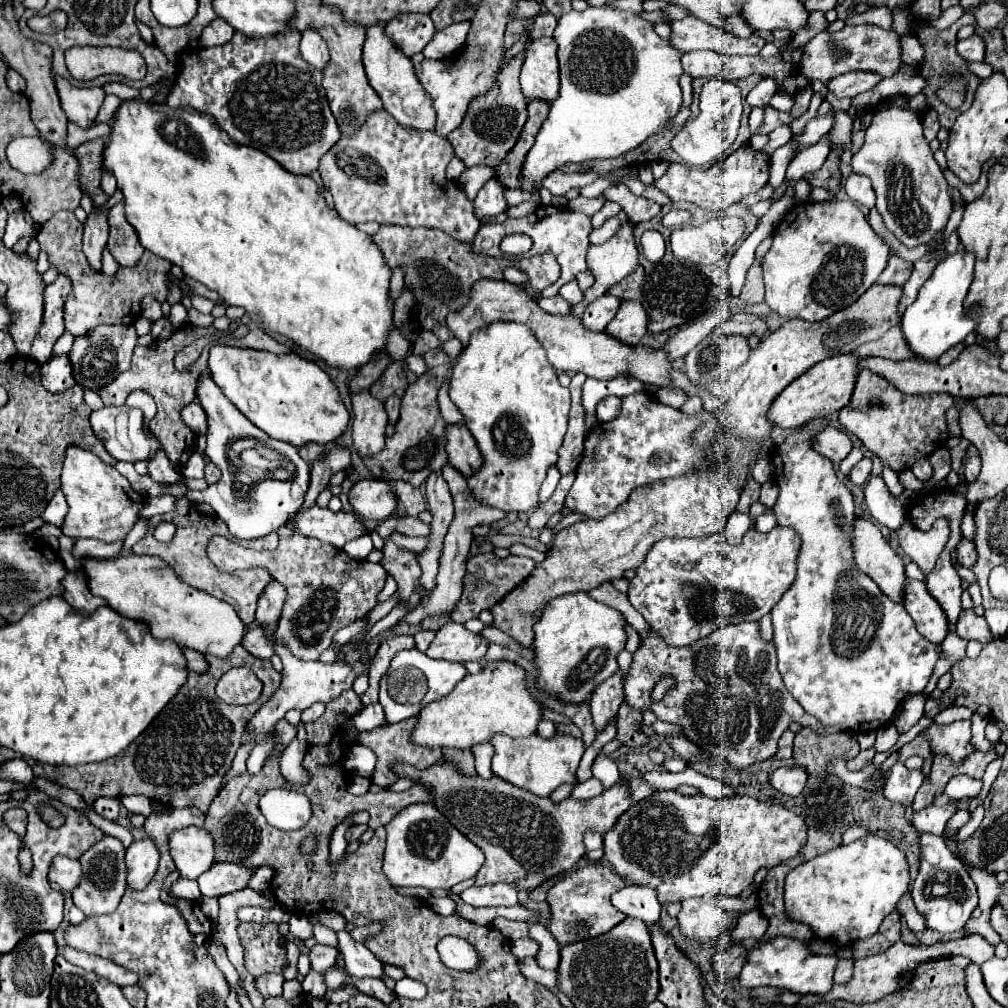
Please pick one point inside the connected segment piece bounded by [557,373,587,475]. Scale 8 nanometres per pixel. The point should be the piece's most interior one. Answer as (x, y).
(570, 451)

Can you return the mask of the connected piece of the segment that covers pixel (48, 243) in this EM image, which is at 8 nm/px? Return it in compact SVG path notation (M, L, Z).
M59 211L37 233L41 249L49 253L49 263L57 265L59 273L67 275L73 281L73 291L69 293L65 303L65 329L71 335L85 335L97 325L131 325L139 317L141 299L145 295L153 295L161 303L165 301L167 271L171 269L171 263L167 259L145 251L137 265L121 267L113 277L107 277L105 273L95 273L95 269L91 269L91 265L83 257L81 229L81 221L77 221L71 211Z

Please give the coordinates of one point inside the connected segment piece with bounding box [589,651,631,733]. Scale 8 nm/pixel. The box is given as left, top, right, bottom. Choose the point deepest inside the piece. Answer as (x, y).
(605, 701)

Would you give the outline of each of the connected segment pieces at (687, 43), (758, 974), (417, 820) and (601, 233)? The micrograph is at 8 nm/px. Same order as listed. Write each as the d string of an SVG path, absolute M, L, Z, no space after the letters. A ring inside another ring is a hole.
M685 17L681 21L671 21L673 37L671 45L681 53L695 49L709 49L723 55L757 55L767 43L761 35L751 35L747 39L735 37L733 33L723 33L697 17Z
M775 937L769 943L761 943L757 949L749 951L747 963L739 975L739 981L743 987L761 987L761 985L773 985L783 987L793 993L817 993L825 995L833 985L833 971L835 971L837 959L835 955L813 955L805 943L789 939L789 937Z
M415 803L397 813L387 825L387 847L383 873L395 887L425 887L425 889L451 889L455 883L475 877L483 865L483 851L471 843L459 829L455 829L443 813L437 813L433 803ZM441 845L437 859L429 859L427 851Z
M619 211L615 217L607 219L599 229L593 229L593 233L591 233L591 243L603 243L603 241L607 241L607 239L617 231L617 227L619 227L623 221L627 221L627 215L624 211Z

